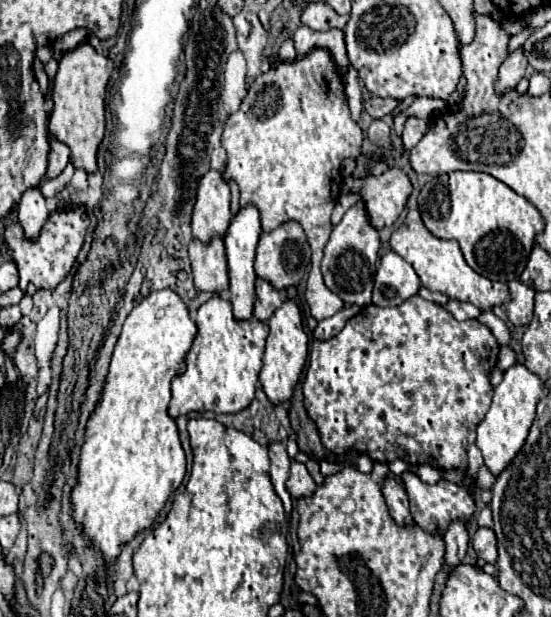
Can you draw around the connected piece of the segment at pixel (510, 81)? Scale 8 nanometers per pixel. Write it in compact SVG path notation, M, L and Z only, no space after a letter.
M518 49L512 55L508 55L506 61L500 65L498 79L496 79L496 93L504 95L504 93L512 91L524 77L524 71L526 71L526 57Z

